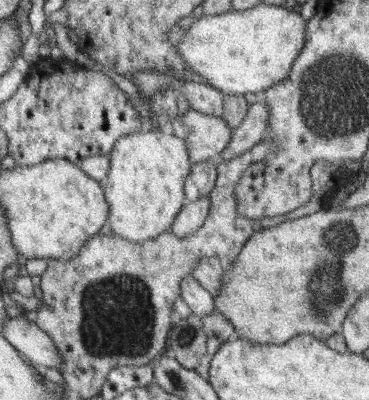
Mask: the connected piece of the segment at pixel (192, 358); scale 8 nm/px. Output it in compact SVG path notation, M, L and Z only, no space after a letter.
M192 314L185 319L176 319L167 343L183 368L197 369L207 355L207 335L203 331L201 316Z

